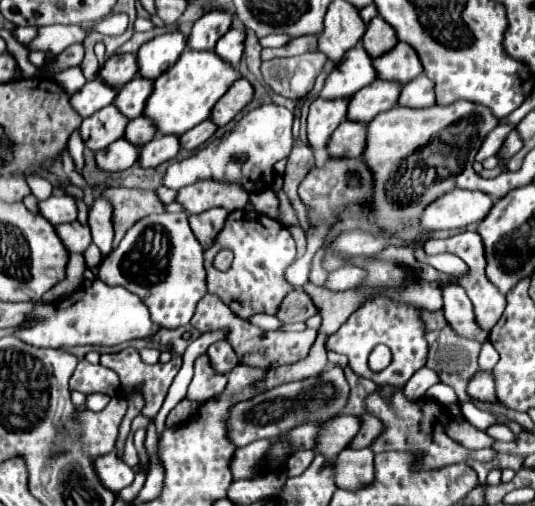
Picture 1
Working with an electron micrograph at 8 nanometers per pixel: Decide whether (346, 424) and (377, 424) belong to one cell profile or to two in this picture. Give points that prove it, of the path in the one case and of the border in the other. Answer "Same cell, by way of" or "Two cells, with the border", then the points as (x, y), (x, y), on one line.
Two cells, with the border (348, 446), (348, 442), (353, 440), (355, 435), (361, 430), (361, 425), (363, 424), (362, 416)

